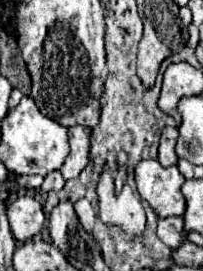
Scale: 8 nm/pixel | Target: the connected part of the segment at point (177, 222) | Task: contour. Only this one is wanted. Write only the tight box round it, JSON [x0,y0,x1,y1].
[158,217,186,249]

